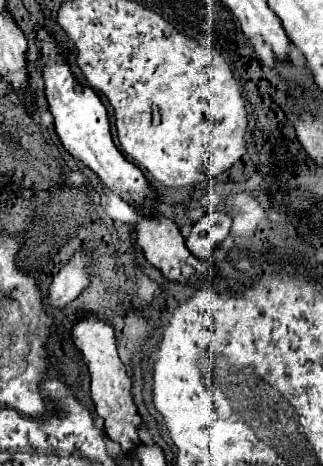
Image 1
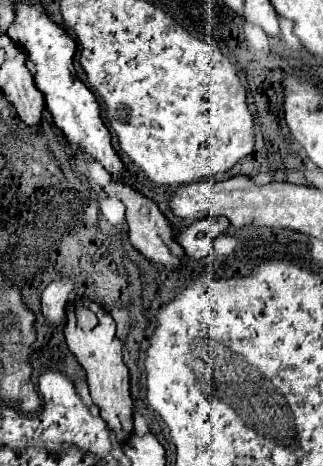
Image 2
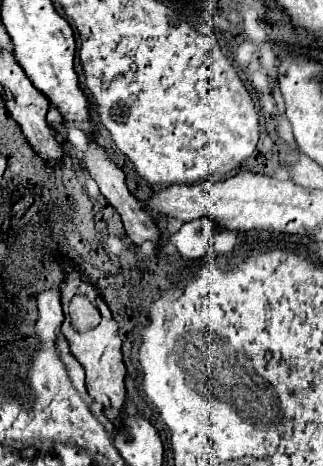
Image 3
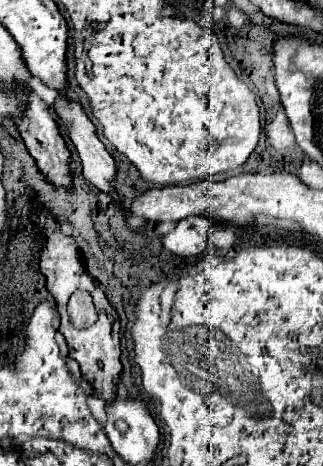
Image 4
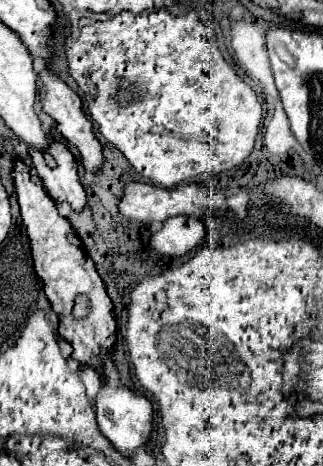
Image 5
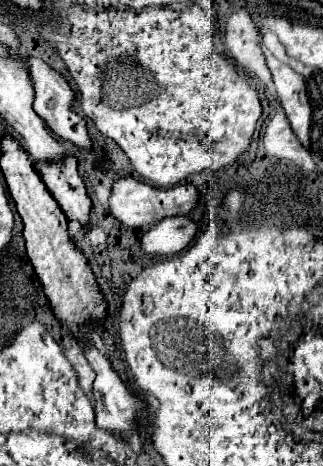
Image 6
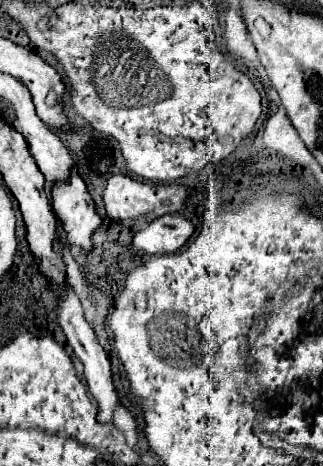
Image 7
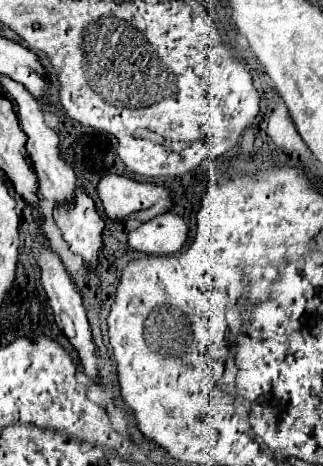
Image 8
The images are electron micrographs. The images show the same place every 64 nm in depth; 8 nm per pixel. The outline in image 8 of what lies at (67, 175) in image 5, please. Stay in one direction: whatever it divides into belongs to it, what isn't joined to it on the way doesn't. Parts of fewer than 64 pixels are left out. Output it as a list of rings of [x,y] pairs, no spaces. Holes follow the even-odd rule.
[[[76,188],[76,200],[72,204],[54,206],[54,220],[70,244],[74,254],[80,254],[84,262],[94,268],[98,264],[98,250],[102,246],[104,220],[94,208],[94,200],[84,194],[82,188]]]

